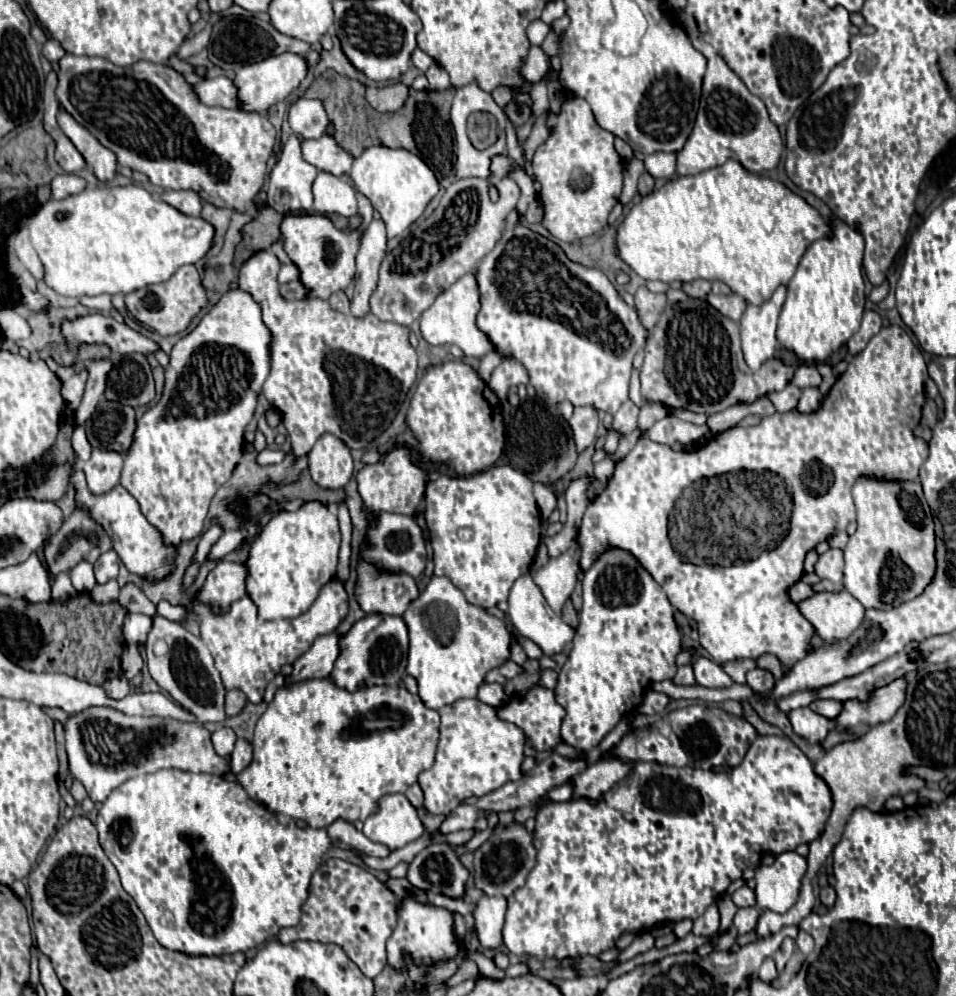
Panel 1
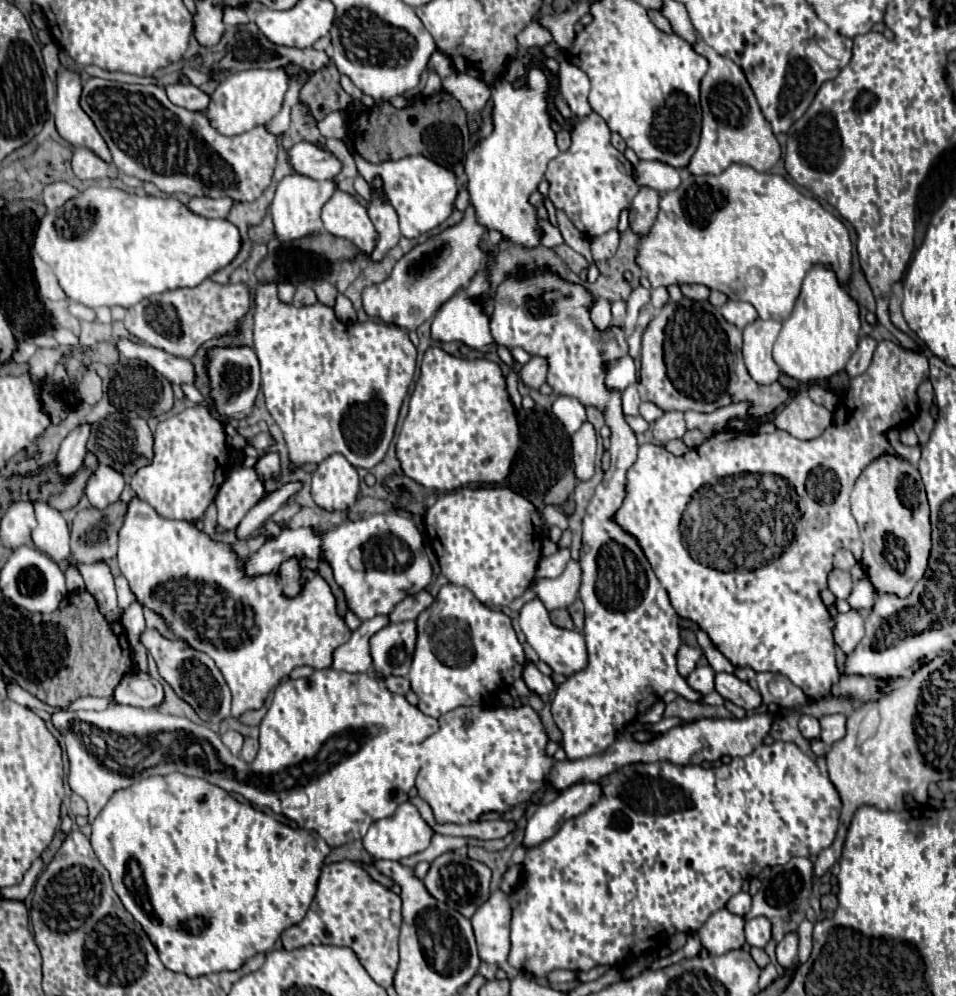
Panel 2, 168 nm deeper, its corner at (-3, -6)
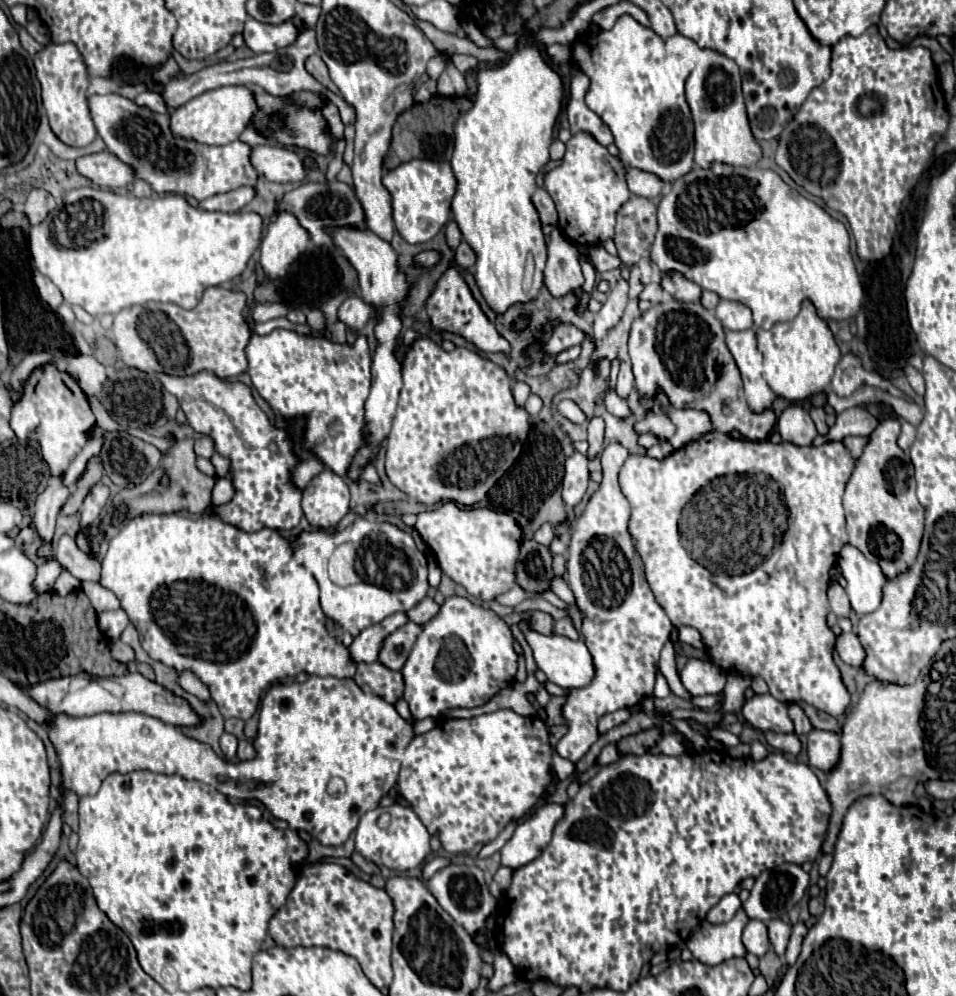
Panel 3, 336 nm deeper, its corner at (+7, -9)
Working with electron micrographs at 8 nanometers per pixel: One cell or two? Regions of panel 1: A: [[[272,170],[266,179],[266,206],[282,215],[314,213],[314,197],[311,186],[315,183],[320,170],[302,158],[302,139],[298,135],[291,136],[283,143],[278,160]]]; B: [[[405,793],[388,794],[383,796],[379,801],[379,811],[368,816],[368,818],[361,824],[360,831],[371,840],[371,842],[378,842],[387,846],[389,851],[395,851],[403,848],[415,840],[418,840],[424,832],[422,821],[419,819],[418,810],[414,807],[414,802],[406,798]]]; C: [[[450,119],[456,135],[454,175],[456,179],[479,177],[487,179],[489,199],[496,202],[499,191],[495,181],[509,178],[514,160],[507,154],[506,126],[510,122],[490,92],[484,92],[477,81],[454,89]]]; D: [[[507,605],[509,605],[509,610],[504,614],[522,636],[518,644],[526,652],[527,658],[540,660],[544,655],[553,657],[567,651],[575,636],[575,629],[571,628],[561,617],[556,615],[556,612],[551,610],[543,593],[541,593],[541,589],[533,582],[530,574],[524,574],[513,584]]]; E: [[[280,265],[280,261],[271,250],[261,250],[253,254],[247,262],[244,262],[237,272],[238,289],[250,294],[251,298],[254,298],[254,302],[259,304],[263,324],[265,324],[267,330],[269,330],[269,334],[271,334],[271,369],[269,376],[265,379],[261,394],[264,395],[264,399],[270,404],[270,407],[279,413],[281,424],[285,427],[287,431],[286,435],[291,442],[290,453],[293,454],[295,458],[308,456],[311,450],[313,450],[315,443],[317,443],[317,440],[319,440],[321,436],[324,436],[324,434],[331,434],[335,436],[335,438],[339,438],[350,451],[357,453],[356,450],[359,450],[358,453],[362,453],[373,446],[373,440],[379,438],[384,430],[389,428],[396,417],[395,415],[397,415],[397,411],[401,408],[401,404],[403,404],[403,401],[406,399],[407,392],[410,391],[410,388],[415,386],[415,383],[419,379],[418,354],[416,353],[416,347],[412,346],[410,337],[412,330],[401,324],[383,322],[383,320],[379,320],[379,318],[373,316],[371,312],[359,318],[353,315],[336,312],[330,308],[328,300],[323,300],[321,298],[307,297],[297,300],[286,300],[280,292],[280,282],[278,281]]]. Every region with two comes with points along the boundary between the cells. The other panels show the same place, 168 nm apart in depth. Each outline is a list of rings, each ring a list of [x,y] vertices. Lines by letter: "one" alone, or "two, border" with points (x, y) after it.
A: one
B: one
C: two, border (506, 152), (497, 153), (490, 160), (487, 178)
D: two, border (522, 637), (530, 639), (543, 655)
E: one

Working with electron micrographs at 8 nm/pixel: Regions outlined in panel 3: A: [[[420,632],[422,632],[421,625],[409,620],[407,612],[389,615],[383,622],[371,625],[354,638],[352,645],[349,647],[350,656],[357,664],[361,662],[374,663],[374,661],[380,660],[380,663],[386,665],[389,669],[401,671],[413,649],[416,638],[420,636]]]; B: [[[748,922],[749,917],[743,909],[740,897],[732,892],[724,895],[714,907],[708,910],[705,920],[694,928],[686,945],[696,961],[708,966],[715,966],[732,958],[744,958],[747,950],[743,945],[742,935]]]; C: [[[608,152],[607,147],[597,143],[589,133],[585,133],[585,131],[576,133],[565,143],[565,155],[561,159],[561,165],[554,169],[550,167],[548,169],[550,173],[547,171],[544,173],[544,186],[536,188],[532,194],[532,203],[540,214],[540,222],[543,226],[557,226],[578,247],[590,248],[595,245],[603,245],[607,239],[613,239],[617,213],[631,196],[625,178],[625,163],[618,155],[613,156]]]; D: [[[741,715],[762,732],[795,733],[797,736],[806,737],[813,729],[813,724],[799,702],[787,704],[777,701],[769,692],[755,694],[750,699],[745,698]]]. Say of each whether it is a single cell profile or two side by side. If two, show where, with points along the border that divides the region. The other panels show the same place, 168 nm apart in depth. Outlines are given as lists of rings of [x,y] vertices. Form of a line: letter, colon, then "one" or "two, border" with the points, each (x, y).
A: two, border (409, 620), (396, 628), (383, 641), (378, 654), (379, 659)
B: two, border (742, 908), (726, 922), (713, 924), (704, 920)
C: two, border (543, 187), (554, 203), (557, 225)
D: two, border (788, 704), (786, 710), (793, 723), (795, 732)

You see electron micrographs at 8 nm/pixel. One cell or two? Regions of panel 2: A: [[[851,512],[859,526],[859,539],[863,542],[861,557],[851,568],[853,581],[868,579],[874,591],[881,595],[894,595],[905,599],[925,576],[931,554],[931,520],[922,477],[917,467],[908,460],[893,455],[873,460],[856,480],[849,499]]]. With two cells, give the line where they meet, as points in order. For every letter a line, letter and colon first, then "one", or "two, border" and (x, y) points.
A: one

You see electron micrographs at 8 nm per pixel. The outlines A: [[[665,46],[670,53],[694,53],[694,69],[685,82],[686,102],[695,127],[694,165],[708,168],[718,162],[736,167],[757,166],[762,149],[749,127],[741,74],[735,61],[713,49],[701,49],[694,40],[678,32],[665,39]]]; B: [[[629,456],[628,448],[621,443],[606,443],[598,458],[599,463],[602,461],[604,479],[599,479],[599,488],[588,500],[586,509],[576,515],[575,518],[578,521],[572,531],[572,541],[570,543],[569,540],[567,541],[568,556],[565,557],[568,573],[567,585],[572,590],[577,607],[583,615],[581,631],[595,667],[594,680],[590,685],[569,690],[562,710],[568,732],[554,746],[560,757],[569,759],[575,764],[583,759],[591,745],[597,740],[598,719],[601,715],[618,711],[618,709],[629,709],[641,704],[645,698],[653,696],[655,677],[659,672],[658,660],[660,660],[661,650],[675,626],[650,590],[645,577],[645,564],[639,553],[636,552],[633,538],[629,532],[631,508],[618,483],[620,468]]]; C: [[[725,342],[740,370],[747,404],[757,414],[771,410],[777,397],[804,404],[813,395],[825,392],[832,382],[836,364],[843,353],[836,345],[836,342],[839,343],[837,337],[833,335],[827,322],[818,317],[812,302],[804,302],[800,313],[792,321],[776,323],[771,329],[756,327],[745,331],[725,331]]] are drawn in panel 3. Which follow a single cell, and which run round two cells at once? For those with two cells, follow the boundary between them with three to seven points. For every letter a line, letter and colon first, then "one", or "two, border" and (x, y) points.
A: one
B: one
C: two, border (753, 329), (757, 349), (762, 356), (763, 379), (777, 396)

